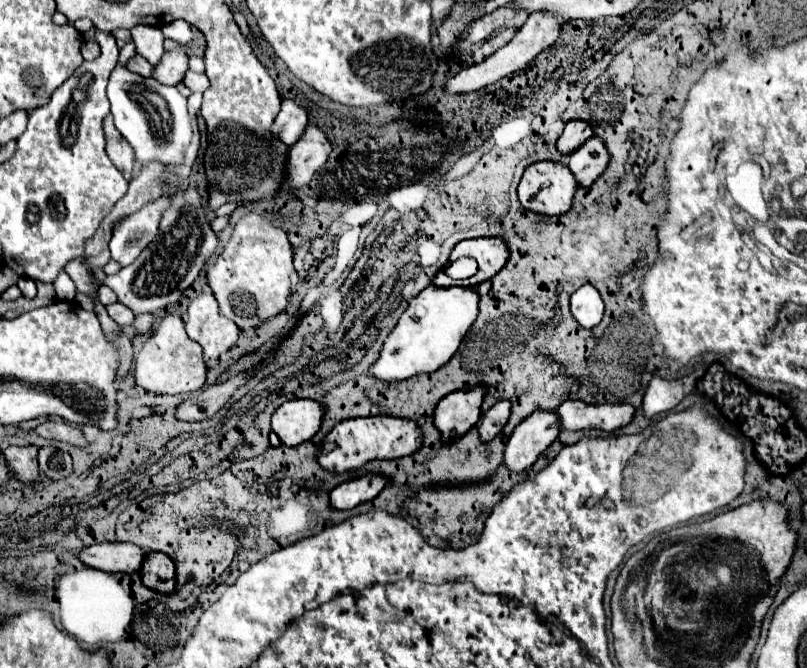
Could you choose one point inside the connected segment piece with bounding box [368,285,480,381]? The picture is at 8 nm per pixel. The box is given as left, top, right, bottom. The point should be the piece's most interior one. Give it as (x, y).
(430, 331)

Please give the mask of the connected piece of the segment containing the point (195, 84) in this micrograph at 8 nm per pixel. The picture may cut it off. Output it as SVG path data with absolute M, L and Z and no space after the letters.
M188 71L186 77L184 77L184 85L186 85L190 91L194 91L194 93L204 93L204 91L208 89L208 77Z

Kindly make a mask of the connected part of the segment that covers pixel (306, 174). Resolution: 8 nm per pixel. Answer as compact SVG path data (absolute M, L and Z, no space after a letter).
M308 125L300 141L288 151L288 191L306 185L312 175L328 161L330 153L332 145L324 133L318 127Z

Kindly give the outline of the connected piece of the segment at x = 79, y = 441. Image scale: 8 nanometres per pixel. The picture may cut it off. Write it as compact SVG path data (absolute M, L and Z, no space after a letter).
M46 421L42 425L36 427L36 433L44 439L50 439L50 441L64 441L68 445L74 445L74 447L88 447L88 441L86 441L86 435L72 427L72 425L66 425L64 421Z

